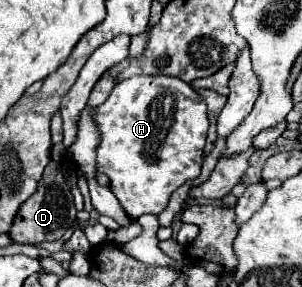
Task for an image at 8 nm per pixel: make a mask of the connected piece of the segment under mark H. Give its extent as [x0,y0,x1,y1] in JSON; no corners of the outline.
[92,77,208,219]

